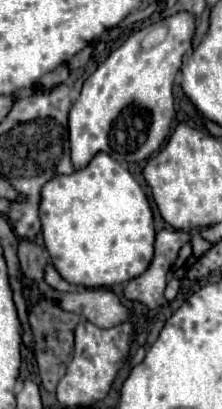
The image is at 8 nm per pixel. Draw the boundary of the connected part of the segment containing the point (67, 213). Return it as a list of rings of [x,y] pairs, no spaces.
[[[96,153],[96,157],[84,169],[78,169],[70,175],[52,177],[40,195],[44,245],[50,253],[54,269],[68,283],[84,287],[110,287],[116,283],[128,283],[150,265],[154,255],[154,219],[148,197],[130,171],[108,157],[108,153]]]

